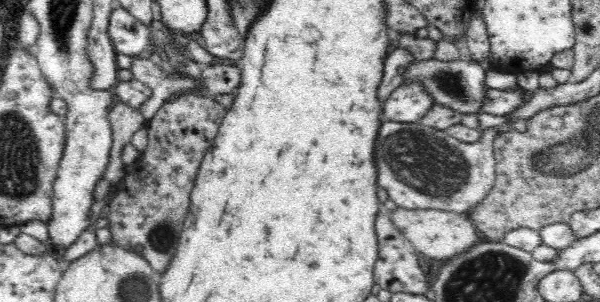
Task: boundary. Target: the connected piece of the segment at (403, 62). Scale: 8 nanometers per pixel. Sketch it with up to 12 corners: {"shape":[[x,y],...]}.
{"shape":[[393,48],[384,64],[378,92],[388,100],[406,81],[404,74],[417,58],[410,50]]}

